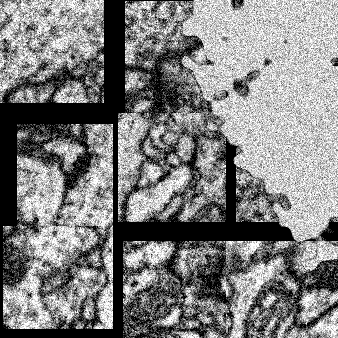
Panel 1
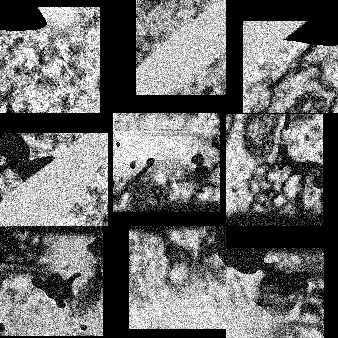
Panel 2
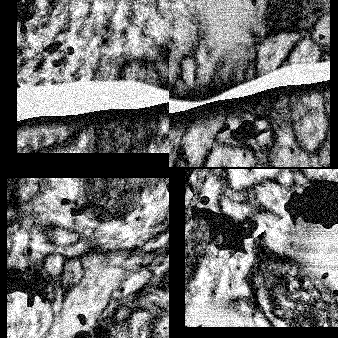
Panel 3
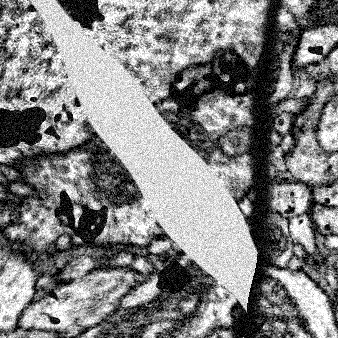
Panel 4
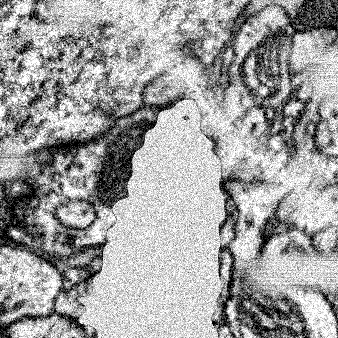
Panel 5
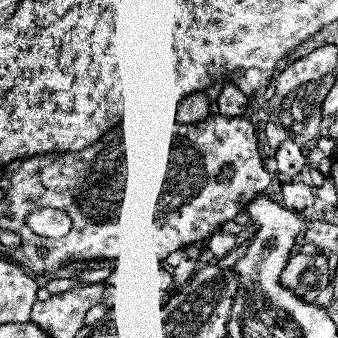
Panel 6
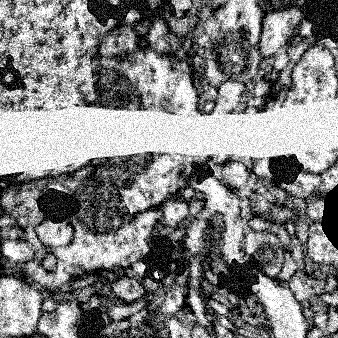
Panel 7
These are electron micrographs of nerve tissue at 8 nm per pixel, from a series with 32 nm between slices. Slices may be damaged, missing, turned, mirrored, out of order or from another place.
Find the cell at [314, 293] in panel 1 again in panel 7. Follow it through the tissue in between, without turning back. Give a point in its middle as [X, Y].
[278, 26]

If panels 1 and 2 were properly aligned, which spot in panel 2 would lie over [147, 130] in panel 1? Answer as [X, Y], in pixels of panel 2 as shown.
[256, 168]

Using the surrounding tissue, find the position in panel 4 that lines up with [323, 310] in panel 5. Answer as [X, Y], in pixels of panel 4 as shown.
[308, 288]

